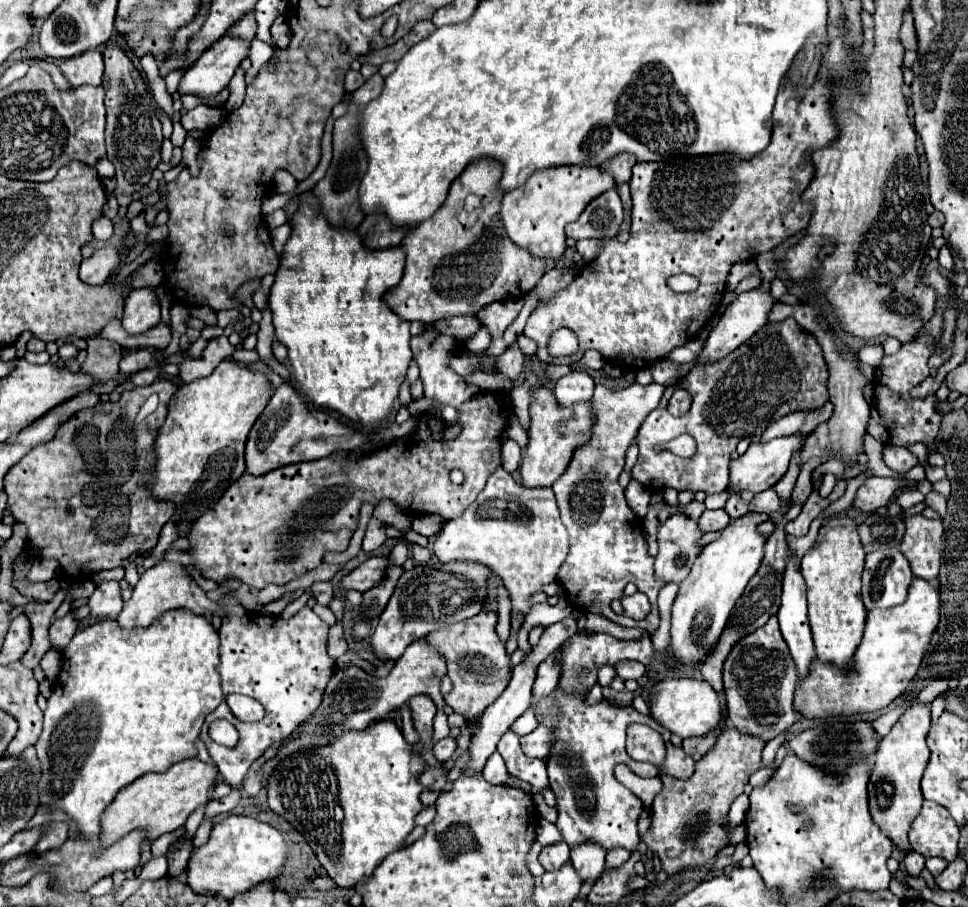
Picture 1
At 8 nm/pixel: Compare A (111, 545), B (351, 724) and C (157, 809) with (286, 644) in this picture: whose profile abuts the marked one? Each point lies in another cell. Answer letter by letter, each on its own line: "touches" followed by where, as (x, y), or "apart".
A: apart
B: touches (314, 710)
C: touches (218, 771)

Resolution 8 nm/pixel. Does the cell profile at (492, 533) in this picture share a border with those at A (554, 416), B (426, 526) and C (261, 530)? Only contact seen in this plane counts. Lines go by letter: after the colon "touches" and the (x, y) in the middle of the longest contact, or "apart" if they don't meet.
A: touches (531, 488)
B: touches (441, 527)
C: touches (475, 497)

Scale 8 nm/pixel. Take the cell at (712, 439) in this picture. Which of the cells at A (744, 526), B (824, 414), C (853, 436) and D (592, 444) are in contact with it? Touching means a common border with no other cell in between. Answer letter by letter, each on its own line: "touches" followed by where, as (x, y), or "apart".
A: apart
B: touches (821, 406)
C: touches (817, 342)
D: touches (644, 419)

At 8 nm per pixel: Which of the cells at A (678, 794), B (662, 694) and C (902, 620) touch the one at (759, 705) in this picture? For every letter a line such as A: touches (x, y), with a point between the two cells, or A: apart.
A: touches (747, 732)
B: touches (723, 707)
C: touches (792, 702)

